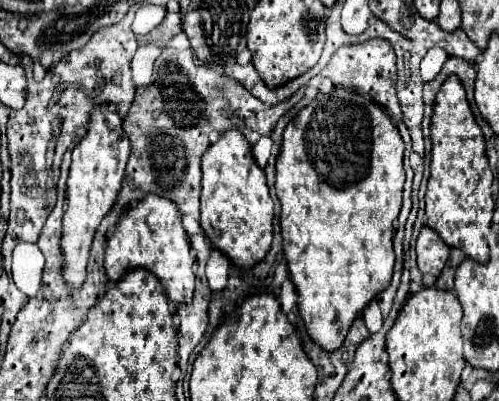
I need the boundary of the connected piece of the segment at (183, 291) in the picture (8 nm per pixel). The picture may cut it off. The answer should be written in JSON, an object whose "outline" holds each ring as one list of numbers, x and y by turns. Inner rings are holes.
{"outline":[[147,193,133,207,125,211,125,215,117,221,115,233,107,239,105,249,105,271,117,281,125,271,135,267,145,267,157,275,161,281,169,301,173,303,189,303,195,289,195,259,191,257,189,235,181,225,181,215,177,205,171,199]]}

